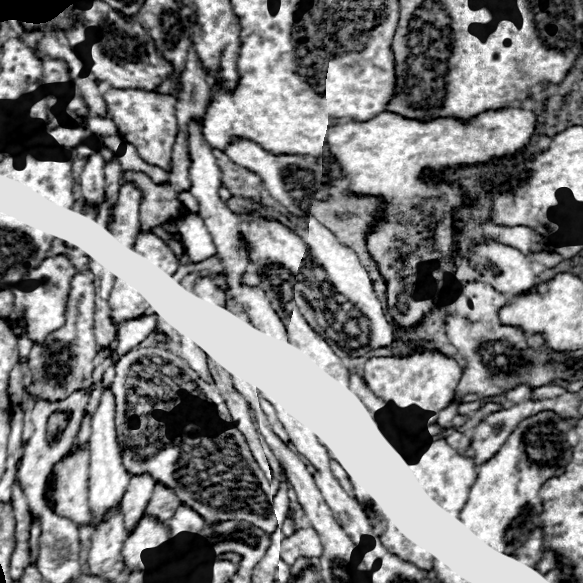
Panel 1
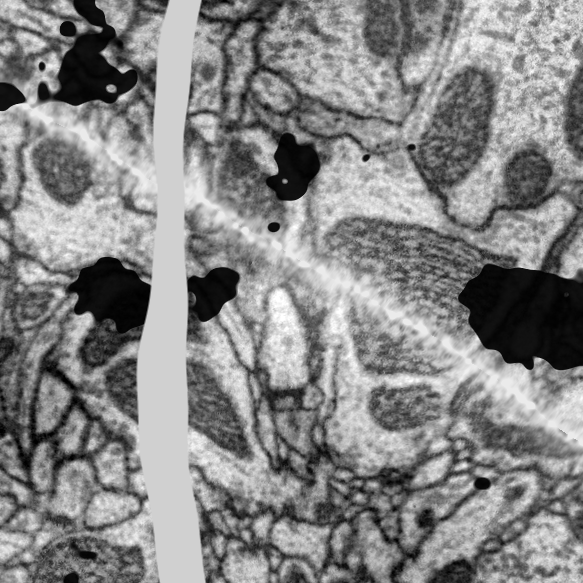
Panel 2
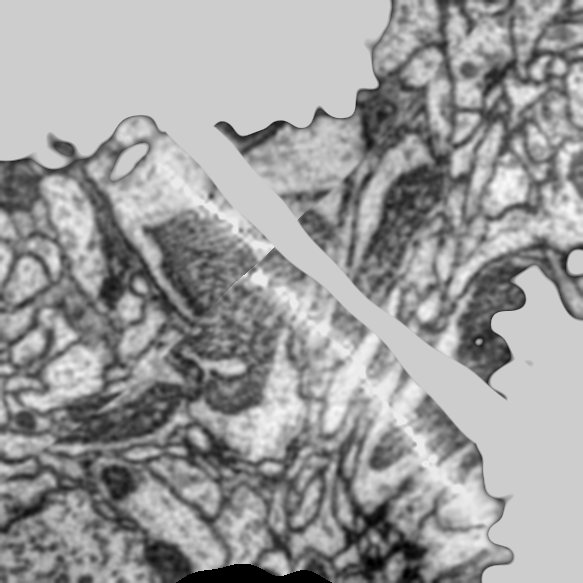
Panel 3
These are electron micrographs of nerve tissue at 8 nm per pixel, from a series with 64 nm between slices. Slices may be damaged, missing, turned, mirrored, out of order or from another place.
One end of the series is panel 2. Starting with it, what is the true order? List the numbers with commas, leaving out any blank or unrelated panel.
2, 3, 1

